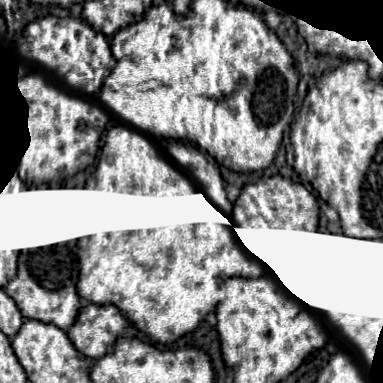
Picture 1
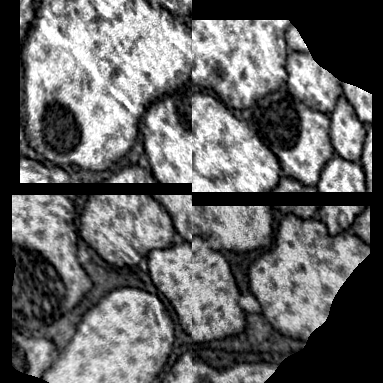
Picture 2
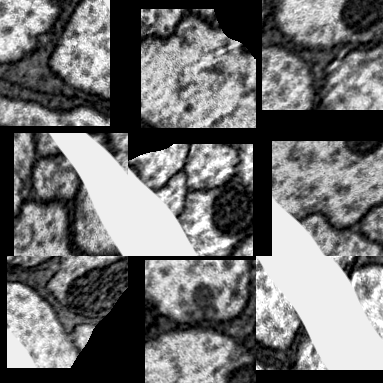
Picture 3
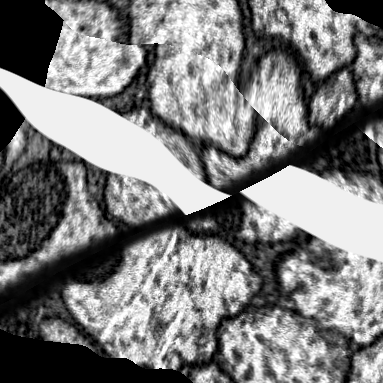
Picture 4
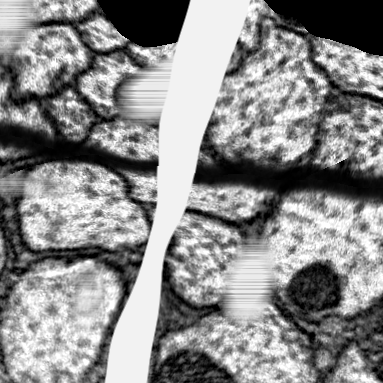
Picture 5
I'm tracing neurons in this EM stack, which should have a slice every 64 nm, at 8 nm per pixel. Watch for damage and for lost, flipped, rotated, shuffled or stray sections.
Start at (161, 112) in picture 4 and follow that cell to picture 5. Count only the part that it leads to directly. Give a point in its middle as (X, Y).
(75, 203)

